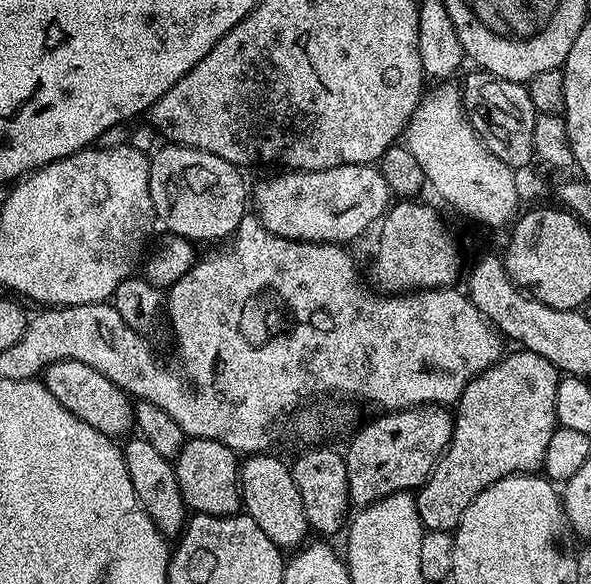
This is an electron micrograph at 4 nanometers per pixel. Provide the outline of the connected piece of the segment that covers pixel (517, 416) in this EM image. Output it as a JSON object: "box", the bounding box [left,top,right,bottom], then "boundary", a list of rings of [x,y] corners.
{"box":[414,349,561,534],"boundary":[[[528,349],[514,352],[500,357],[497,364],[490,365],[484,373],[473,378],[459,396],[447,451],[427,476],[427,482],[414,494],[417,515],[421,515],[424,530],[450,534],[458,527],[465,507],[469,507],[471,500],[485,491],[485,487],[517,473],[538,474],[542,470],[545,447],[549,447],[549,439],[553,439],[553,431],[557,428],[555,404],[561,374],[549,359],[541,359],[541,355],[530,353]]]}

